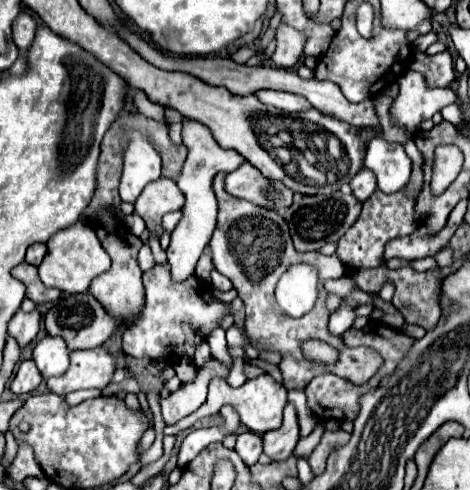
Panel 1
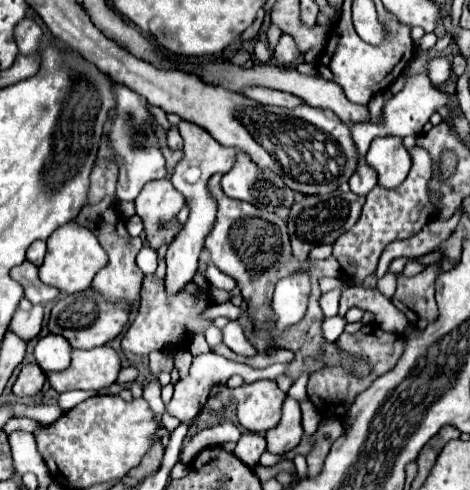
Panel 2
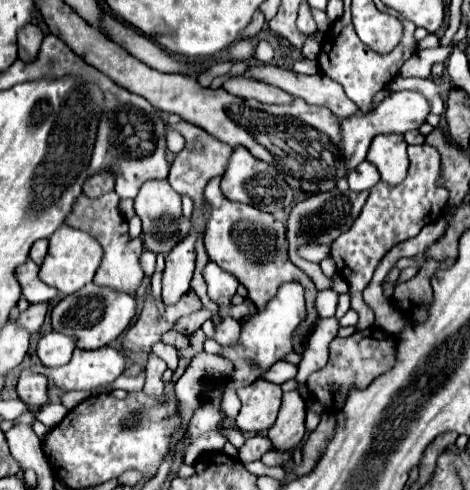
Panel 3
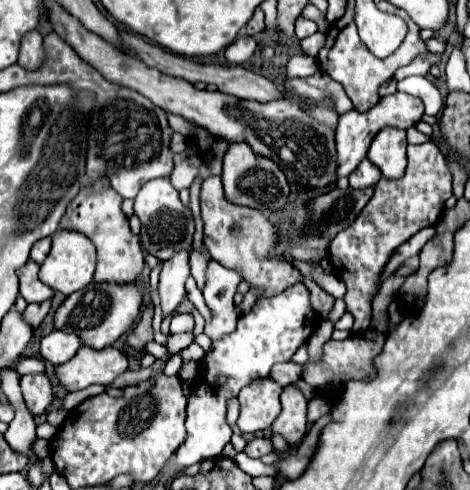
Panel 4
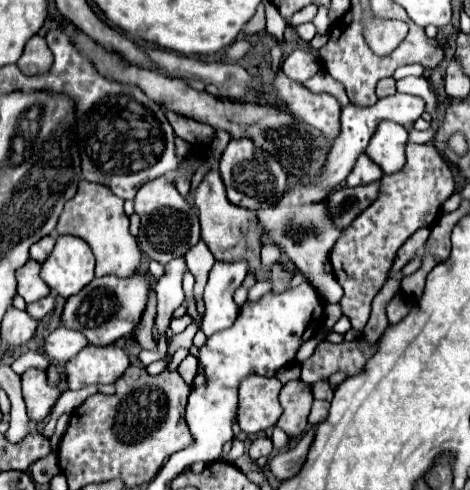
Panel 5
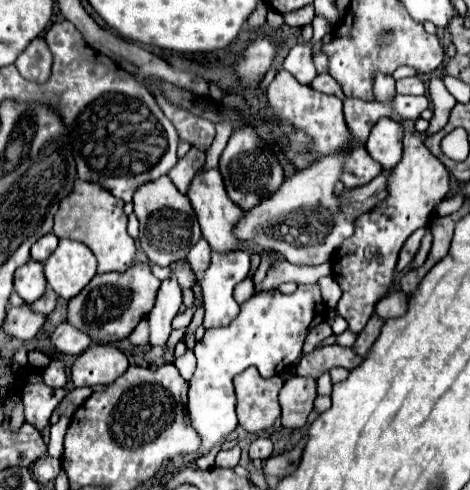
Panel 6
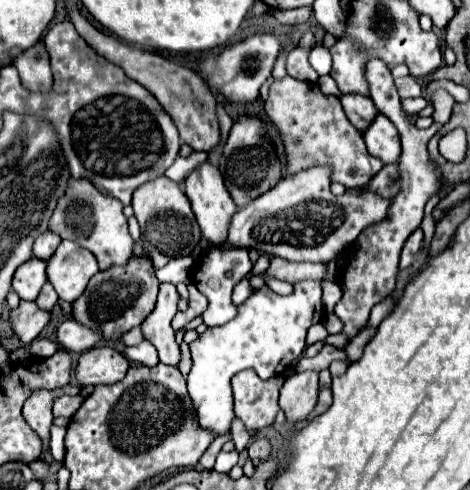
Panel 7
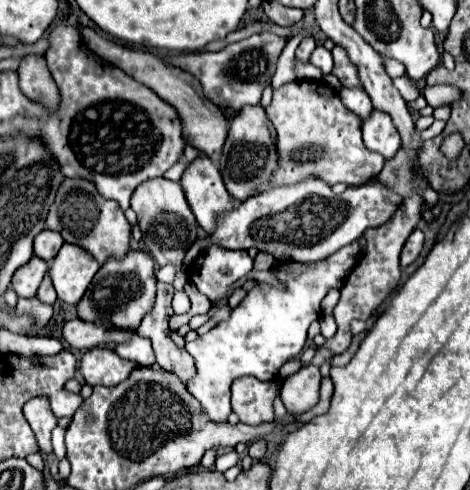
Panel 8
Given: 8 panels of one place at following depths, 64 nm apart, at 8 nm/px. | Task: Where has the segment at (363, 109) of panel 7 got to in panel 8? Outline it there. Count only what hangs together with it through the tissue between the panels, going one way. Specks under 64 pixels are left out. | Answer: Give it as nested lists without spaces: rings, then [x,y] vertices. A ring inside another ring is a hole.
[[[342,88],[342,90],[338,92],[338,96],[340,96],[342,104],[344,104],[350,112],[354,112],[360,120],[366,120],[366,118],[370,116],[370,112],[374,110],[370,98],[368,98],[366,92],[364,92],[364,88]]]

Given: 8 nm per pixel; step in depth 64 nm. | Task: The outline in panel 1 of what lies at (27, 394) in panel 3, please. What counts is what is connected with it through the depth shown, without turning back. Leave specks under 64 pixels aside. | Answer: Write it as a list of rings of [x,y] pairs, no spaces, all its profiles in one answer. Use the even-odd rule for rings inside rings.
[[[22,360],[20,368],[18,368],[18,372],[10,384],[10,390],[18,396],[32,394],[40,382],[42,382],[42,376],[40,376],[34,360]]]

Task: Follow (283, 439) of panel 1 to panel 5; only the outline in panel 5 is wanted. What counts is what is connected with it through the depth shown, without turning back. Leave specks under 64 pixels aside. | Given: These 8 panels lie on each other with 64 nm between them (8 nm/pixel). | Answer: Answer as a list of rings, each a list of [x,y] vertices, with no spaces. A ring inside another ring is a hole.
[[[292,380],[284,384],[280,392],[280,404],[284,408],[280,420],[276,422],[278,428],[282,428],[290,438],[302,436],[302,432],[308,426],[308,412],[312,406],[312,388],[304,384],[302,380]]]

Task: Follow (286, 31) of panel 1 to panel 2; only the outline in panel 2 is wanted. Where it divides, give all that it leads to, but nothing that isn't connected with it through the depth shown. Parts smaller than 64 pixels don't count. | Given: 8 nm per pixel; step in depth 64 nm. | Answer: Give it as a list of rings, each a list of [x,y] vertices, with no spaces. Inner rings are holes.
[[[282,34],[278,46],[274,48],[274,58],[276,58],[280,64],[288,66],[288,64],[292,64],[294,60],[298,60],[298,56],[300,56],[300,50],[296,48],[296,42],[292,40],[292,36]]]

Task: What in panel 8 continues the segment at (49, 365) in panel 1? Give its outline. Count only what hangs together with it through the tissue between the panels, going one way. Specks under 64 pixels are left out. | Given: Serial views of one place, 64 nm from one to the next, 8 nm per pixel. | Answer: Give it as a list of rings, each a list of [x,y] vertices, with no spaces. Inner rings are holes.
[[[74,318],[64,324],[62,336],[70,348],[90,350],[90,348],[102,346],[102,344],[124,342],[124,340],[128,340],[130,332],[124,332],[124,330],[116,332],[116,330],[108,330],[106,326],[98,326],[98,324],[90,324],[80,318]]]

